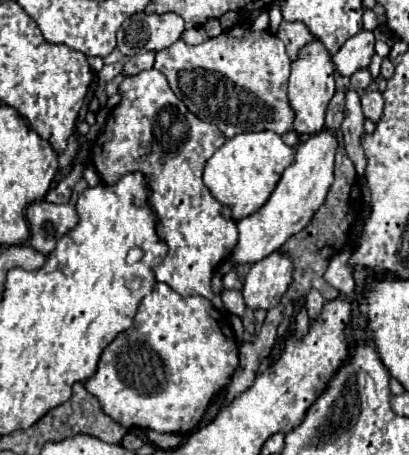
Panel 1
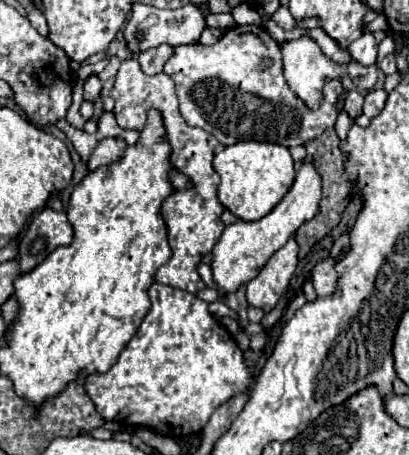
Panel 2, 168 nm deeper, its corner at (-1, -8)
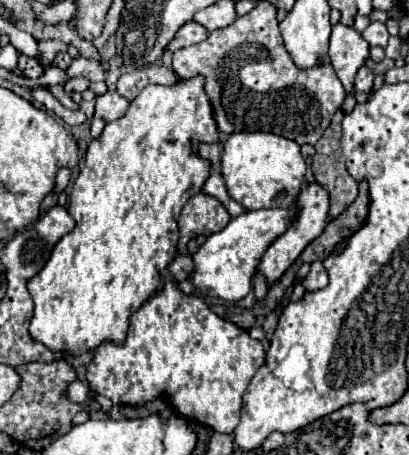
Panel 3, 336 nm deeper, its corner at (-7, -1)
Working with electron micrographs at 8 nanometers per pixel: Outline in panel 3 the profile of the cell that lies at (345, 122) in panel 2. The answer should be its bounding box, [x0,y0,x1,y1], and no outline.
[329,23,369,93]

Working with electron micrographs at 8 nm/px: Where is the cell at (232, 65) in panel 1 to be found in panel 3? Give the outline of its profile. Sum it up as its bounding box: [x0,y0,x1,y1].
[173,1,347,145]

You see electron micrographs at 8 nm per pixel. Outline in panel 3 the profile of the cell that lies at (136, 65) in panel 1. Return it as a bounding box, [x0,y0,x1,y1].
[169,21,209,51]

